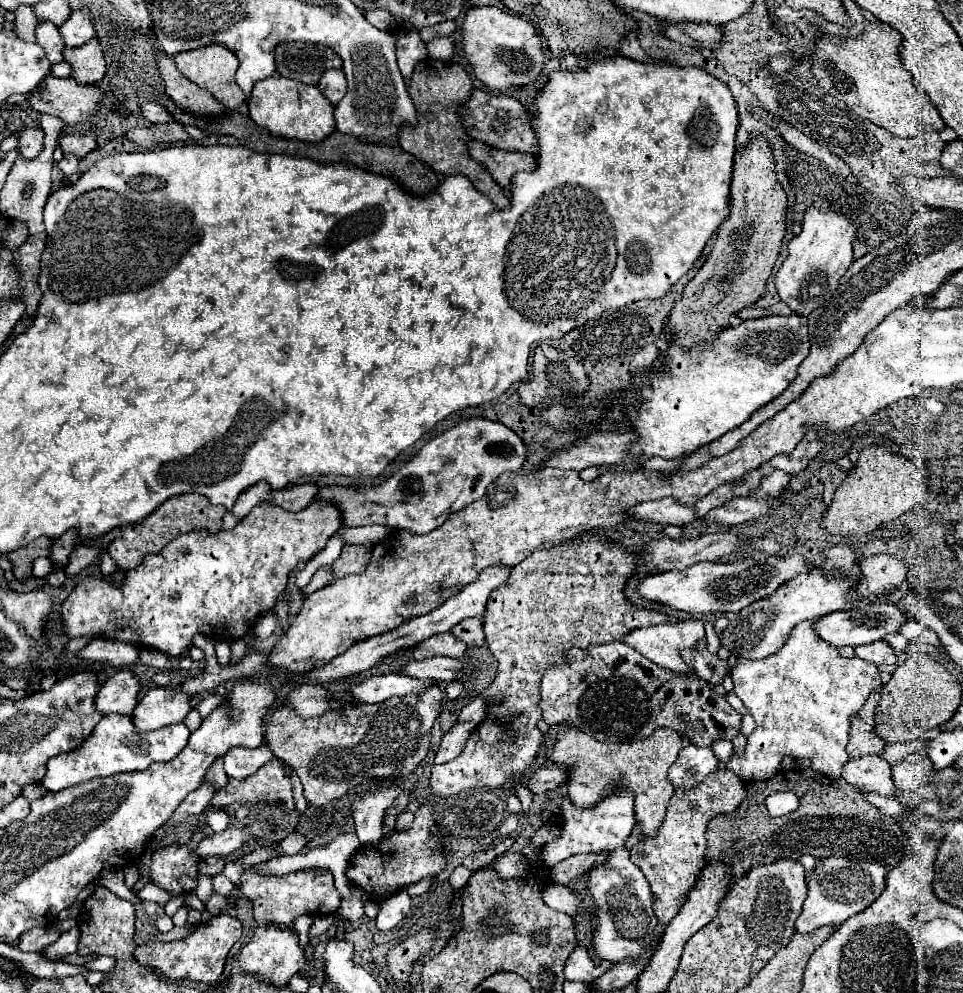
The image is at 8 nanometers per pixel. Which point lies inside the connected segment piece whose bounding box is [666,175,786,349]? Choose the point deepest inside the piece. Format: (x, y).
(734, 276)

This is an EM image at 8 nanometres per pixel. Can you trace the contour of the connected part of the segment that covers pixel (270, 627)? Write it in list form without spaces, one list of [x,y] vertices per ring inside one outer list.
[[[266,613],[264,619],[254,627],[254,639],[266,639],[272,635],[274,629],[276,629],[276,619],[270,613]]]

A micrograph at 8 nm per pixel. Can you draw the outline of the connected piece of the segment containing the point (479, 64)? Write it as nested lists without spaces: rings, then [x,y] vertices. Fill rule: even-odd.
[[[472,7],[466,11],[462,23],[460,47],[474,75],[490,91],[506,91],[522,87],[540,77],[544,67],[544,53],[534,27],[516,15],[508,15],[498,7]]]

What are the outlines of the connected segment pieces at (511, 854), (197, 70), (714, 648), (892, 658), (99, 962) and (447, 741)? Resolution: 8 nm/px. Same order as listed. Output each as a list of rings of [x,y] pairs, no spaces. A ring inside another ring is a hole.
[[[508,851],[500,857],[496,857],[492,867],[500,875],[500,879],[504,879],[504,881],[518,879],[518,877],[526,875],[526,869],[530,869],[526,863],[526,857],[520,851]]]
[[[208,45],[208,47],[196,49],[196,51],[186,51],[180,55],[174,55],[174,63],[186,79],[190,79],[198,87],[210,91],[216,97],[216,101],[226,105],[226,109],[230,109],[230,111],[238,109],[246,101],[246,95],[242,93],[242,89],[236,85],[236,79],[234,79],[236,69],[238,69],[238,59],[224,45]]]
[[[710,620],[705,623],[705,633],[708,643],[708,650],[711,653],[717,653],[720,648],[720,639],[714,631],[714,621]]]
[[[874,641],[874,643],[868,643],[868,645],[858,645],[856,649],[856,657],[860,659],[866,659],[866,661],[872,661],[876,665],[882,665],[882,663],[896,663],[896,655],[894,655],[894,649],[884,641]]]
[[[100,956],[91,963],[84,963],[83,966],[88,969],[88,971],[102,971],[108,972],[114,968],[116,964],[116,959],[110,956]]]
[[[462,721],[458,725],[454,725],[440,741],[440,747],[436,751],[436,757],[434,757],[434,763],[448,763],[452,761],[454,757],[458,757],[464,749],[464,743],[466,739],[472,735],[472,731],[476,729],[476,723],[472,721]]]

